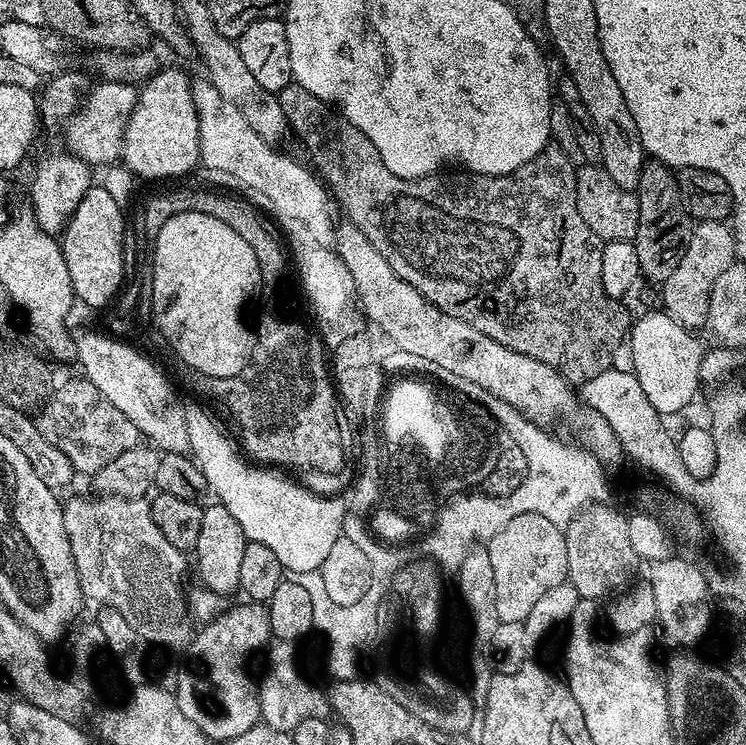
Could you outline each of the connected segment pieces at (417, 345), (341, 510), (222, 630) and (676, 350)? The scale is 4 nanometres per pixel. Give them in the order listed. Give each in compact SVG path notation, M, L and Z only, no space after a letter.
M341 227L336 236L336 248L342 262L346 262L346 270L350 270L350 278L354 278L356 296L365 317L371 323L373 320L393 340L396 348L419 353L435 362L441 373L449 377L466 378L466 382L482 386L482 390L514 406L541 426L571 410L574 388L562 378L562 374L558 374L558 370L510 350L502 346L502 342L486 338L486 334L474 330L474 326L438 310L438 306L431 304L415 283L400 280L391 262L380 253L383 251L362 234L362 230Z
M189 405L184 412L186 414L186 430L189 431L190 439L189 453L202 470L209 489L213 494L215 492L215 499L224 504L230 514L237 518L245 539L261 542L264 546L268 546L277 555L278 560L282 562L285 571L319 571L322 562L330 554L331 547L343 535L347 503L343 499L341 501L338 498L328 496L318 498L280 476L281 473L270 471L267 467L246 461L237 445L230 442L206 411L198 406L191 407Z
M243 602L233 612L225 611L215 619L207 621L204 628L195 633L190 648L194 656L208 656L208 664L212 664L212 676L220 680L220 700L228 704L228 716L236 712L236 724L244 724L244 720L261 723L260 694L257 685L252 685L250 677L244 673L244 663L248 660L248 652L269 643L272 627L267 607L256 602Z
M663 310L648 312L633 321L628 339L630 357L634 360L634 373L646 394L647 401L662 416L684 409L700 387L701 362L704 346L689 329L684 328Z

